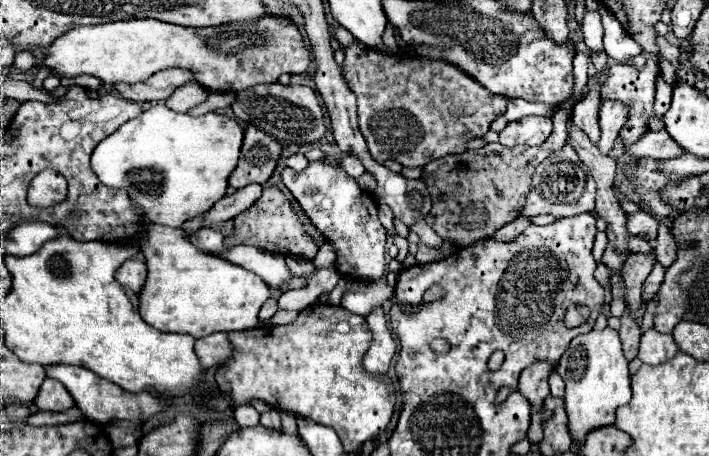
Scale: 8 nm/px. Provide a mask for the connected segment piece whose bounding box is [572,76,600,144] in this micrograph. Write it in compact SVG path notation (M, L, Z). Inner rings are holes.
M590 78L588 80L590 86L590 94L580 100L580 104L576 102L574 110L572 110L572 122L596 144L596 140L600 140L600 124L598 124L598 108L600 108L600 84L598 78Z

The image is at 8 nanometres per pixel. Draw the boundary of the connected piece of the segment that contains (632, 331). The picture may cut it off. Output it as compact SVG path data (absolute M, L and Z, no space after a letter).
M626 308L624 316L620 318L622 326L620 326L620 340L622 340L622 350L628 362L632 362L638 356L638 340L640 340L640 326L636 320L632 320L630 316L630 308Z

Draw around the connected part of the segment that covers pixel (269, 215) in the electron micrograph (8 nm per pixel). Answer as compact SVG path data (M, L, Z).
M264 188L262 196L244 212L240 212L234 218L234 230L232 234L224 238L227 247L246 244L246 246L256 246L260 250L276 252L276 254L292 254L292 256L302 256L312 260L318 252L318 246L312 242L312 238L302 230L302 224L298 222L296 212L292 210L290 202L284 198L284 194L276 188Z

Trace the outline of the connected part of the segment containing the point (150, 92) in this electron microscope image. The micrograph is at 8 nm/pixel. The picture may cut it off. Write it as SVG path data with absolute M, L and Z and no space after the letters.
M166 68L156 72L144 82L116 84L114 88L132 102L162 102L162 100L168 100L170 94L186 82L194 82L192 72L182 68Z

